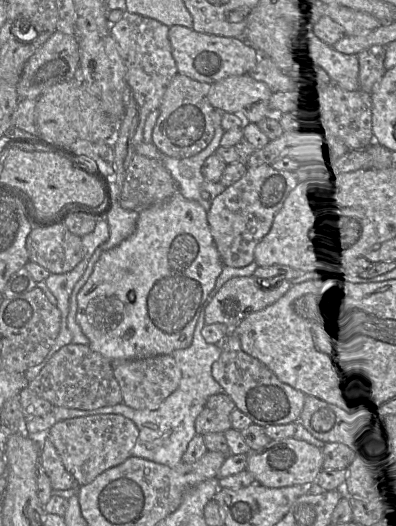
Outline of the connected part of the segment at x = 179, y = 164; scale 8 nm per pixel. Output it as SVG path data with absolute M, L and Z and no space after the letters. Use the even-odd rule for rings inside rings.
M217 109L212 113L216 131L212 142L203 151L184 159L163 155L162 163L178 183L180 193L186 199L197 201L207 212L215 198L226 189L220 182L206 180L202 174L205 161L217 152L224 133L228 131L222 127L223 113L226 112Z

